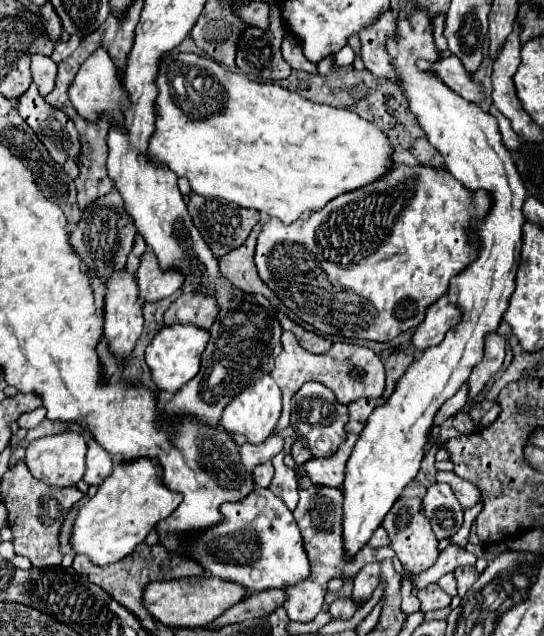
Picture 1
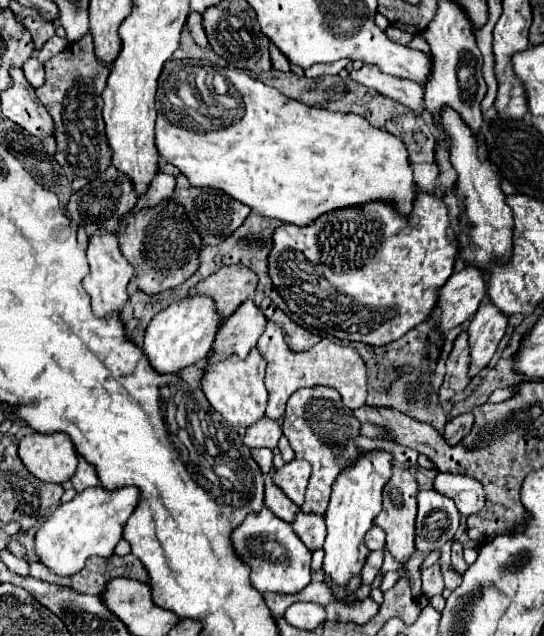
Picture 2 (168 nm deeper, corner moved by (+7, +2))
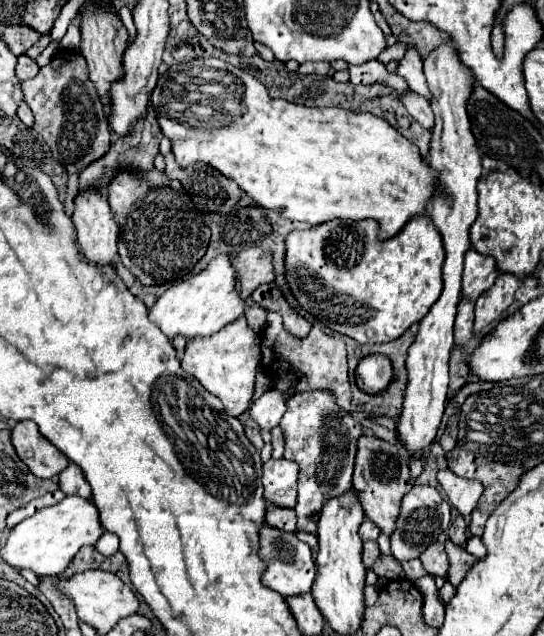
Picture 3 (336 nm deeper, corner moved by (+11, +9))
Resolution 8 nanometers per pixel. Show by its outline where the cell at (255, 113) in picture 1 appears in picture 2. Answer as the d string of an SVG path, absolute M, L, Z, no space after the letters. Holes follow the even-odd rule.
M169 60L165 64L165 74L159 78L159 90L157 90L157 126L155 126L155 146L159 150L159 156L163 158L163 162L169 162L173 166L179 168L179 172L183 176L187 176L189 184L193 184L195 188L217 188L223 190L225 194L229 194L231 198L243 202L245 206L261 212L263 216L281 220L281 222L291 222L295 226L307 226L309 222L313 222L317 216L335 210L335 208L345 208L345 206L357 206L357 204L365 204L369 200L385 200L385 202L395 202L395 206L399 208L399 212L409 214L411 212L411 204L415 198L415 182L413 182L413 172L409 168L409 160L407 160L407 150L403 146L403 142L395 136L391 136L387 130L379 130L373 128L365 118L357 116L357 114L339 114L339 112L329 112L329 110L321 110L321 108L311 108L305 106L303 102L297 102L293 98L287 98L285 94L281 94L279 90L265 86L263 82L243 74L243 72L235 72L235 70L223 70L217 74L217 86L211 84L211 94L207 96L207 104L193 98L193 102L185 102L179 96L179 86L181 80L177 78L177 70L179 64L175 60Z

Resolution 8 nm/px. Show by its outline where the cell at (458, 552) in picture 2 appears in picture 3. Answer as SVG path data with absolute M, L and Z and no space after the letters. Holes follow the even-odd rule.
M457 515L457 519L453 519L451 521L451 527L449 527L449 539L455 543L455 545L459 545L459 547L465 547L465 541L467 541L467 537L465 537L465 519L463 519L463 515Z

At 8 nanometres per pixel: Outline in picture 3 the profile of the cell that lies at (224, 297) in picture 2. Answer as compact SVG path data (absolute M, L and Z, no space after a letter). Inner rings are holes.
M249 247L233 259L233 267L241 281L241 297L247 299L259 285L275 279L273 253L263 247Z

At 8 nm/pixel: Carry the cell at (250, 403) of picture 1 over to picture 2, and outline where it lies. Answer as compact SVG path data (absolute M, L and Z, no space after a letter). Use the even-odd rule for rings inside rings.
M251 350L251 354L245 360L231 356L221 364L207 366L207 374L203 378L203 392L211 402L213 410L219 412L223 420L227 420L231 426L249 428L251 424L255 424L265 416L265 408L269 402L267 400L269 392L263 384L263 378L265 378L265 360L259 356L257 350Z

